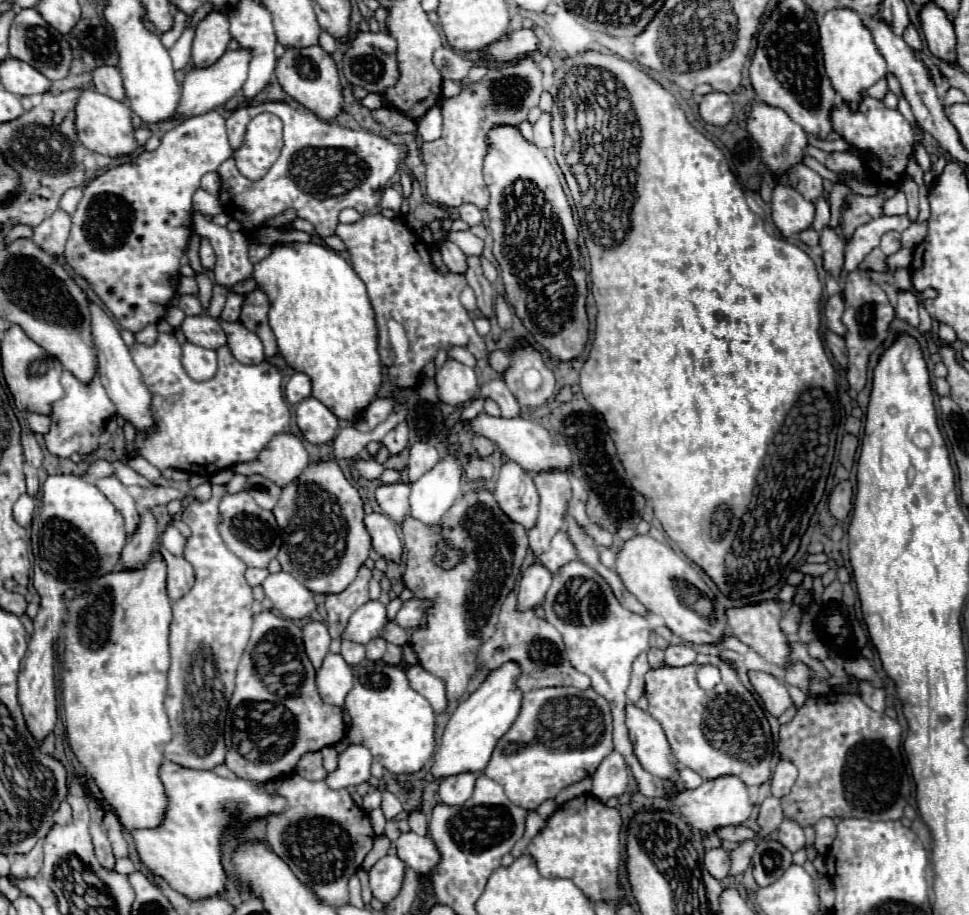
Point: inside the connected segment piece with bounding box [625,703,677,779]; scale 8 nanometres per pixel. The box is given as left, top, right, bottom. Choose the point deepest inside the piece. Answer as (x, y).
(651, 748)

